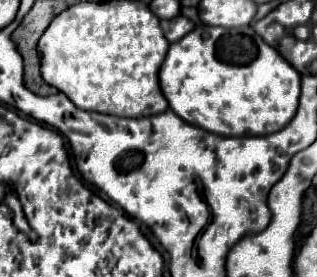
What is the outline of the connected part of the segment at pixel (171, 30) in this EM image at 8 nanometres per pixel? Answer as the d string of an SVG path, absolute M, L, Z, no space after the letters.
M177 16L175 20L161 20L161 28L165 32L165 38L169 42L175 42L175 40L181 40L187 32L193 30L193 22L185 16Z

